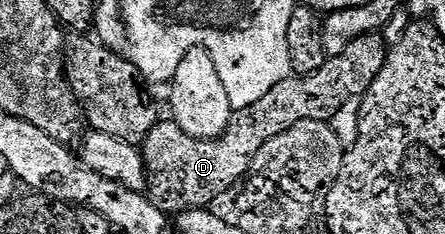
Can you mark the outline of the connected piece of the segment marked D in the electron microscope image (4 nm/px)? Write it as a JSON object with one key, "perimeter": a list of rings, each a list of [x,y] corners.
{"perimeter":[[[374,34],[357,38],[343,54],[328,57],[315,74],[294,74],[279,82],[279,86],[275,86],[271,94],[263,94],[255,106],[236,109],[227,130],[215,140],[191,138],[191,134],[184,132],[172,119],[162,119],[140,145],[141,155],[145,157],[145,186],[150,202],[166,214],[182,214],[213,206],[217,199],[220,201],[229,194],[224,192],[231,191],[241,179],[241,183],[246,179],[255,154],[259,154],[271,138],[291,130],[291,126],[299,122],[332,121],[332,116],[339,115],[352,100],[360,101],[385,65],[387,44],[385,48],[383,37]]]}

